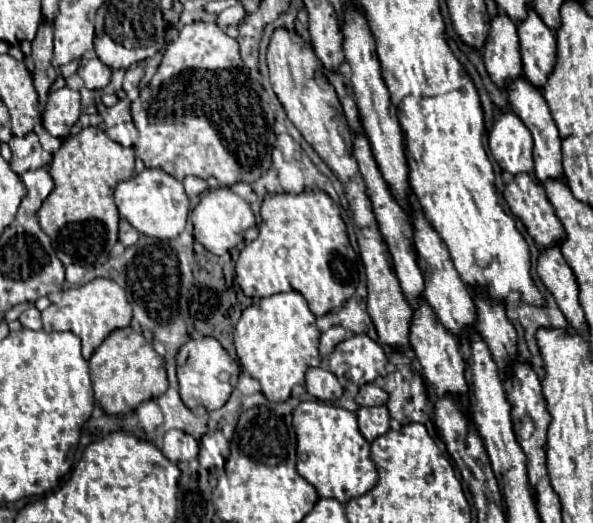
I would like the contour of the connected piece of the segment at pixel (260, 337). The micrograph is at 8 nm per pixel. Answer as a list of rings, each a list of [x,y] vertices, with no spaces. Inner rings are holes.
[[[296,290],[260,298],[242,312],[234,330],[234,344],[242,370],[256,378],[262,386],[262,394],[274,402],[288,400],[290,390],[296,384],[304,384],[306,370],[320,366],[318,338],[320,330],[316,326],[316,316]]]

